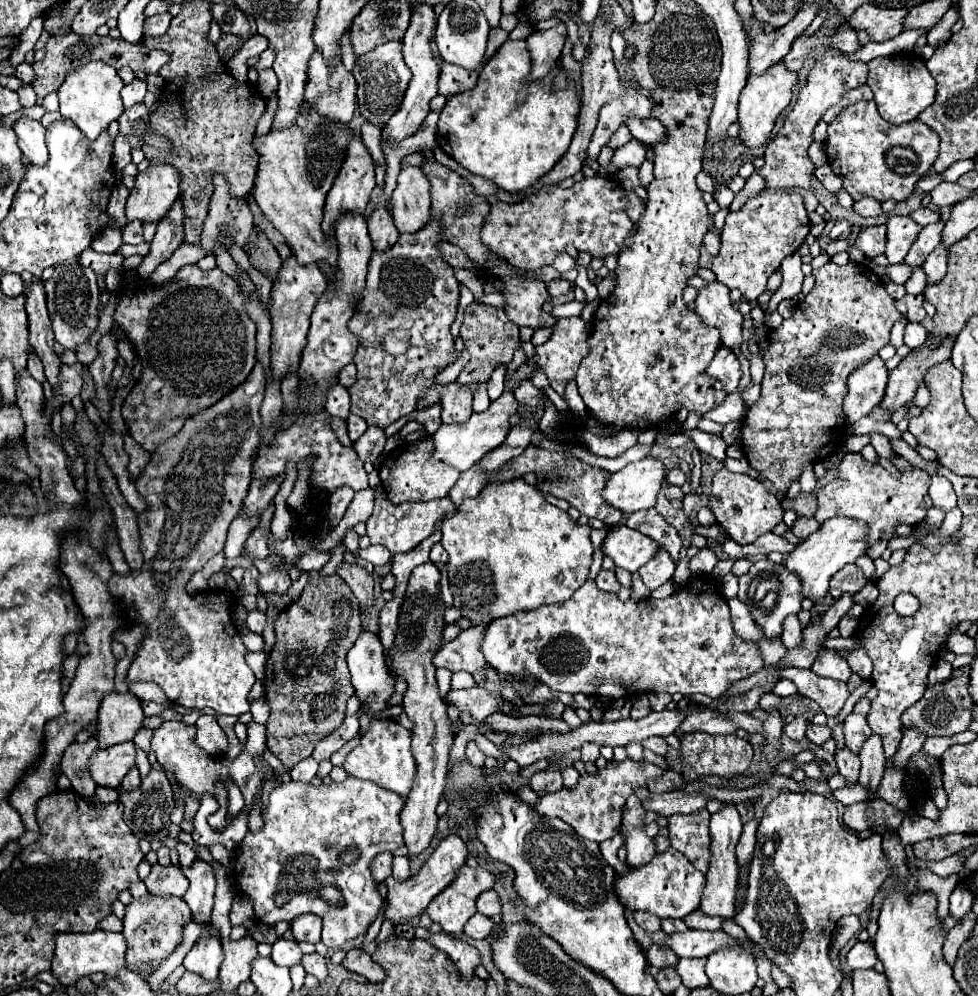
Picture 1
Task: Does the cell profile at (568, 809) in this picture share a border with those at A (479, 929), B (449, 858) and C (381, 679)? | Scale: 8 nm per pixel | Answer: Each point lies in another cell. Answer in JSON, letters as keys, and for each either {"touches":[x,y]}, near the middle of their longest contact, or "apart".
{"A":"apart","B":"apart","C":"apart"}

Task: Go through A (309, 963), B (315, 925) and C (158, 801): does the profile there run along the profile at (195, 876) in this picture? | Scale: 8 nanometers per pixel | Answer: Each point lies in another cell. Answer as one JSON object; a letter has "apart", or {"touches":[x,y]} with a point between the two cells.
{"A":"apart","B":"apart","C":"apart"}

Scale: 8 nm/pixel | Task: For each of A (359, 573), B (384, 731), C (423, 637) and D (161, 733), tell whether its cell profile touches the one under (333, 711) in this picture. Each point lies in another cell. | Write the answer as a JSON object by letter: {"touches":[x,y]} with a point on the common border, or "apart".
{"A":{"touches":[350,588]},"B":"apart","C":"apart","D":{"touches":[265,736]}}

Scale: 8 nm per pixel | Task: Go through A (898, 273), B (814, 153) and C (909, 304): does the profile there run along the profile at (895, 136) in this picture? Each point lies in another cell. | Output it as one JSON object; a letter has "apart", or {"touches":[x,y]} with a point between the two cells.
{"A":"apart","B":{"touches":[825,154]},"C":"apart"}

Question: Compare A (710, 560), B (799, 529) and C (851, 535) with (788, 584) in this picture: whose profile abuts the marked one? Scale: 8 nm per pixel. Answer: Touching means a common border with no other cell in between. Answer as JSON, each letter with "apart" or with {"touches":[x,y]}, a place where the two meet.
{"A":"apart","B":"apart","C":{"touches":[795,575]}}

